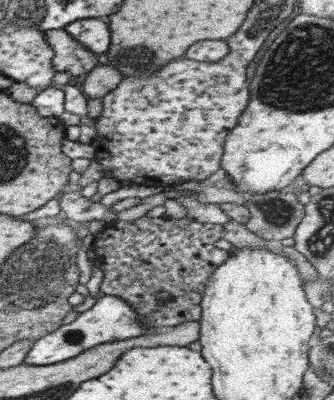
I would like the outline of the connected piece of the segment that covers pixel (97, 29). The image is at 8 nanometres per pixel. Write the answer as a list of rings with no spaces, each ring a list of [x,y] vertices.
[[[74,20],[62,30],[95,55],[106,52],[108,48],[109,30],[101,20]]]

